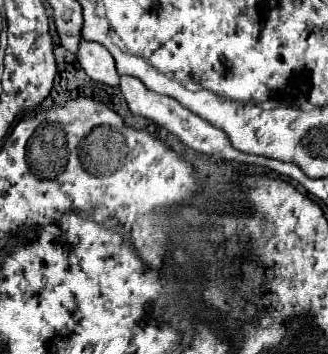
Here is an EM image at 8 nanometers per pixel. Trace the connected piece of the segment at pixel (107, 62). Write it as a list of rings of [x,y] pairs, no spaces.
[[[81,41],[79,63],[93,81],[105,83],[109,87],[119,87],[119,73],[115,67],[115,59],[103,45]]]

